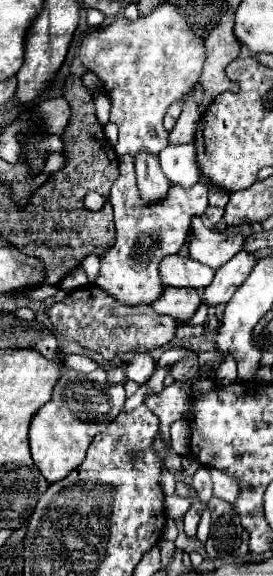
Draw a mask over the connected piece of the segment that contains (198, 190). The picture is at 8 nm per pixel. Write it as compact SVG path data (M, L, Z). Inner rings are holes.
M119 157L119 177L111 187L109 203L115 211L117 239L113 249L101 257L101 269L97 275L97 287L105 289L113 299L125 305L151 305L161 297L165 285L159 281L161 257L177 255L191 231L191 219L205 215L207 187L195 183L189 189L171 185L165 199L145 203L137 189L133 157Z

